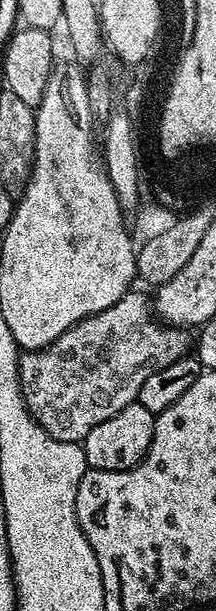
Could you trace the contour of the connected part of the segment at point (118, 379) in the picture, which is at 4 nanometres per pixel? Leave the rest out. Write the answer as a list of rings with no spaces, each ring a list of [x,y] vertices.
[[[129,291],[113,307],[105,307],[105,311],[95,313],[79,321],[65,335],[61,335],[44,349],[29,349],[19,354],[19,382],[27,409],[33,419],[53,439],[82,443],[89,431],[97,423],[105,423],[121,407],[131,405],[138,398],[141,383],[153,371],[161,367],[169,367],[177,359],[188,356],[193,341],[187,338],[188,330],[183,327],[168,325],[155,316],[152,306],[136,291]]]

